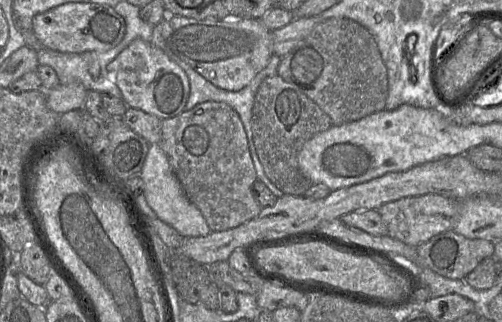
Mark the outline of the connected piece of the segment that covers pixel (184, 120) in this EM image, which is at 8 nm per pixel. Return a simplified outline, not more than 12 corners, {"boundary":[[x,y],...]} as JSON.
{"boundary":[[203,102],[159,145],[212,231],[259,215],[239,115]]}

